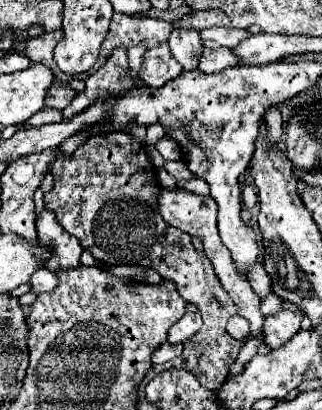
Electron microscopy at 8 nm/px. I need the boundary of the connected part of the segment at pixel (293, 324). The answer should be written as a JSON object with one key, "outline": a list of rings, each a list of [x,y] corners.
{"outline":[[[283,310],[273,316],[267,316],[265,324],[263,324],[265,344],[269,348],[277,348],[277,346],[283,346],[285,342],[289,342],[301,330],[301,320],[303,320],[301,310],[297,310],[297,312]]]}

